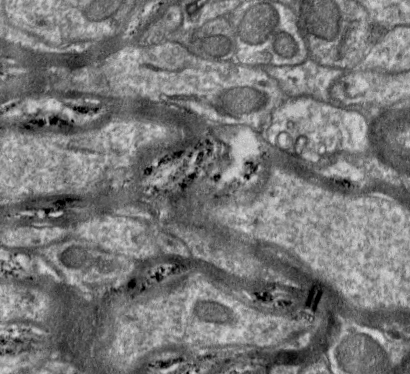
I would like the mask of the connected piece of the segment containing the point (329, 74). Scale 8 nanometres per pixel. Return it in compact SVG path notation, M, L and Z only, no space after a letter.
M310 57L304 61L302 64L295 66L252 66L252 67L262 67L263 70L272 78L274 78L286 98L297 98L299 96L308 96L316 100L328 103L343 109L354 109L360 111L361 107L347 107L343 106L340 102L331 98L330 88L335 81L337 81L341 76L344 75L345 70L337 67L323 66L318 64L316 61Z

